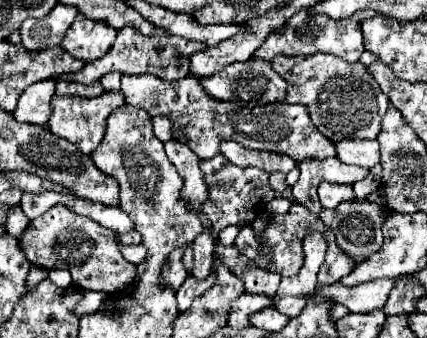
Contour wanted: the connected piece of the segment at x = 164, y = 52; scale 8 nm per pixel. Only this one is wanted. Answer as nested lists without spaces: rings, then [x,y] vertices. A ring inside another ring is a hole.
[[[123,28],[117,32],[115,44],[109,48],[109,52],[91,64],[85,64],[81,72],[73,72],[69,76],[53,76],[53,80],[73,80],[79,84],[95,84],[99,82],[107,72],[121,72],[121,74],[155,74],[163,80],[179,80],[189,74],[189,58],[191,54],[205,50],[205,44],[193,42],[193,40],[181,40],[175,36],[141,36],[133,28]]]

